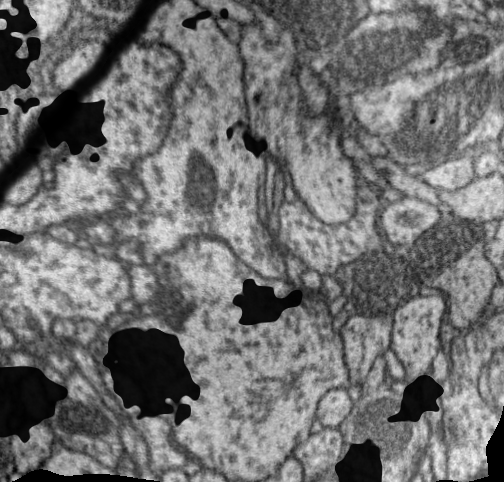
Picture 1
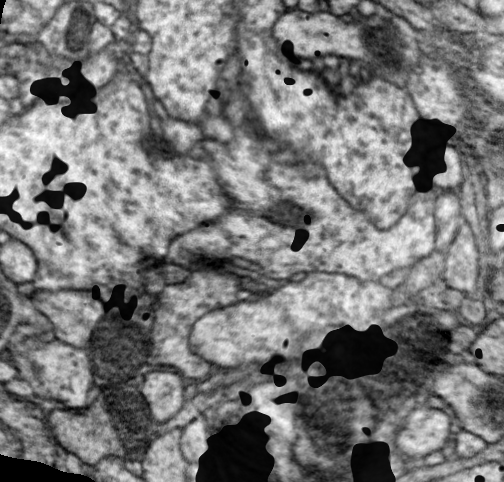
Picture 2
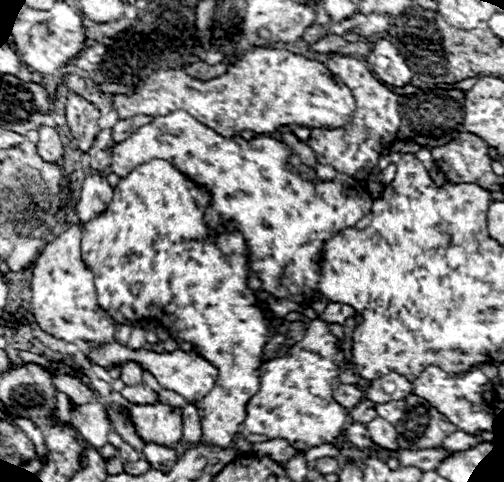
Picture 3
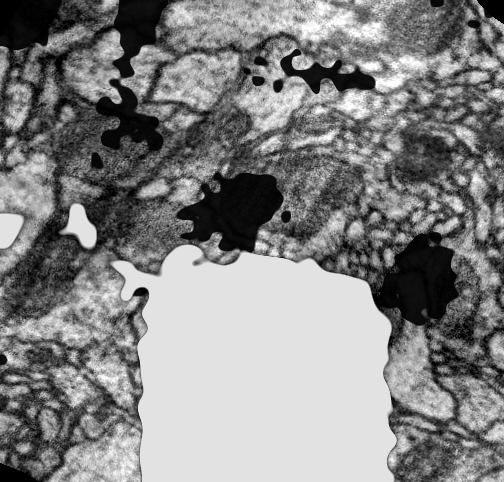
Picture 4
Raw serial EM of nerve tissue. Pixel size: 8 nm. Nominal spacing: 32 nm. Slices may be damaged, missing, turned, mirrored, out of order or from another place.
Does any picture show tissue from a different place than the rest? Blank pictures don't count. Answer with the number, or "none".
4

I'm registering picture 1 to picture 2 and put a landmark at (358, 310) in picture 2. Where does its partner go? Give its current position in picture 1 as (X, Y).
(275, 56)

